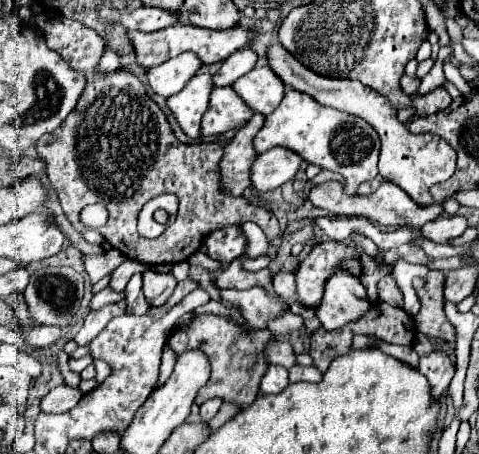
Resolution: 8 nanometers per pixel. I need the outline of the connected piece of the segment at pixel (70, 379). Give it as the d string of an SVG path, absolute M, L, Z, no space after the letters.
M64 350L60 351L60 355L63 355L61 358L62 362L60 363L60 370L63 376L64 384L73 388L78 387L81 382L80 375L73 372L68 366L67 361L69 359L69 356L67 353L64 352Z

